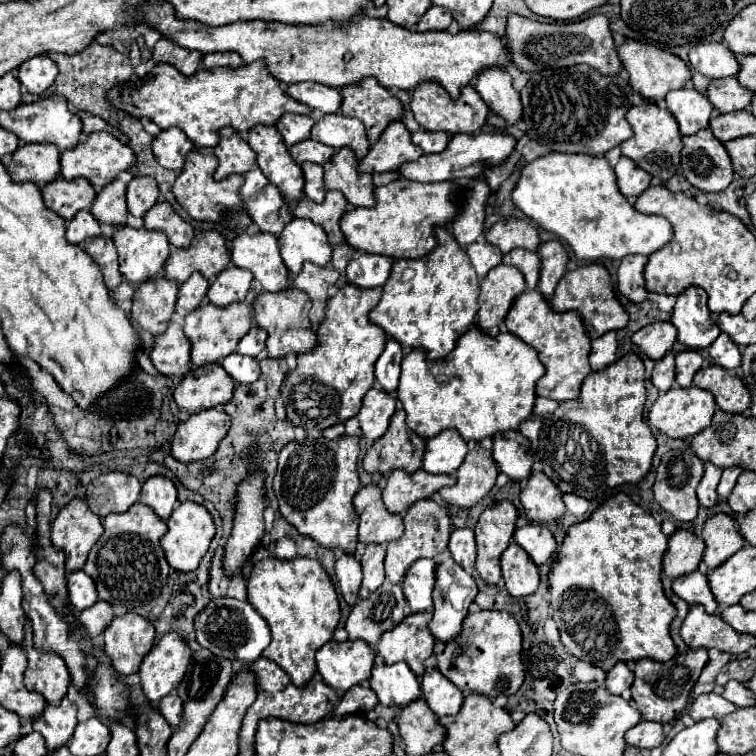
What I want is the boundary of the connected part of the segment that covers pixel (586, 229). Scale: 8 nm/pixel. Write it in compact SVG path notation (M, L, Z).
M550 152L524 164L512 192L512 202L544 230L566 240L580 260L622 260L628 254L650 256L652 252L664 248L674 236L674 230L666 218L654 214L644 216L626 200L648 190L650 180L652 176L648 172L640 170L630 158L624 156L612 170L604 156Z

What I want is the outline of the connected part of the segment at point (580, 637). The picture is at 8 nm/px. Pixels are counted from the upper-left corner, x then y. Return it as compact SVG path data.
M618 492L596 512L592 512L588 520L570 526L564 544L556 556L556 562L548 572L552 618L558 624L560 636L564 638L564 646L568 646L568 652L574 658L594 664L606 672L618 662L606 676L606 690L610 694L620 696L632 686L634 674L624 662L642 658L668 662L676 654L676 646L670 638L670 622L676 616L676 608L664 596L660 580L664 554L668 550L666 542L668 538L662 534L662 528L652 518L652 514L634 504L624 492Z

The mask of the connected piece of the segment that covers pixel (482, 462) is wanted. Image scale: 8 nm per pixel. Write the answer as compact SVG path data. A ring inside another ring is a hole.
M472 444L464 462L456 470L458 482L452 488L440 490L440 496L446 504L470 508L492 490L496 476L498 468L490 450L484 450L480 444Z

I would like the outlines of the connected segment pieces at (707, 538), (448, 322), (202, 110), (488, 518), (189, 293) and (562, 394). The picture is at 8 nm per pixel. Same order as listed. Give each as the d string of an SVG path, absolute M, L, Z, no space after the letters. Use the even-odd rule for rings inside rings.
M712 514L704 524L702 538L706 542L702 560L708 568L718 568L744 546L744 538L736 530L736 524L728 514Z
M436 228L434 232L438 240L436 250L420 260L396 260L384 284L382 300L370 312L370 322L380 326L390 338L376 362L378 388L388 394L398 388L404 348L422 348L426 360L442 360L456 348L458 338L470 330L478 312L480 284L468 254L458 246L448 228Z
M256 60L240 68L198 70L194 76L182 76L170 64L156 64L156 68L146 76L146 80L142 80L138 88L128 86L122 92L120 88L114 88L110 90L108 100L136 118L142 116L150 118L162 130L180 128L198 148L202 146L214 148L220 140L218 130L224 126L232 126L238 132L248 132L258 124L274 126L278 118L286 112L310 116L310 108L320 110L322 114L336 114L342 104L342 94L338 88L314 82L292 84L284 90L280 80L268 72L266 62ZM286 92L292 98L288 98Z
M500 502L482 512L474 532L478 544L476 570L488 586L498 586L502 582L500 574L500 554L508 548L510 538L516 528L516 508L510 502Z
M194 272L182 286L178 292L178 302L176 302L176 314L186 316L188 312L196 310L202 300L206 298L206 290L208 290L208 282L200 272Z
M526 290L512 304L512 310L508 312L504 324L508 332L522 338L526 344L530 344L538 352L538 358L546 368L546 374L540 378L536 386L536 394L550 398L550 400L558 400L558 402L578 398L582 380L592 372L588 364L590 338L584 330L580 314L578 312L562 312L562 314L554 312L538 290Z

